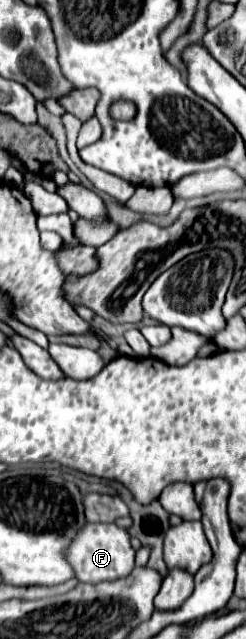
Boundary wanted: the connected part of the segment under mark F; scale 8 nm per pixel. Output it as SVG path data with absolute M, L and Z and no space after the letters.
M85 523L63 555L67 557L67 563L75 569L75 577L81 583L113 581L129 575L135 567L135 549L131 547L129 537L129 531L119 529L115 523Z

